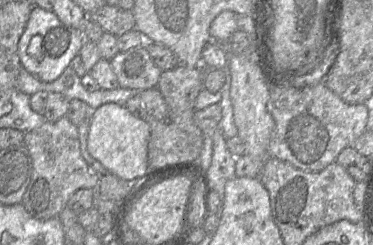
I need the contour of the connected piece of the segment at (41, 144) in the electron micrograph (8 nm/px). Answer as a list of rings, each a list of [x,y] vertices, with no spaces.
[[[66,116],[45,121],[25,132],[24,145],[31,161],[32,174],[21,204],[35,219],[58,217],[71,195],[79,189],[96,190],[100,175],[91,170],[81,155],[78,129]]]

